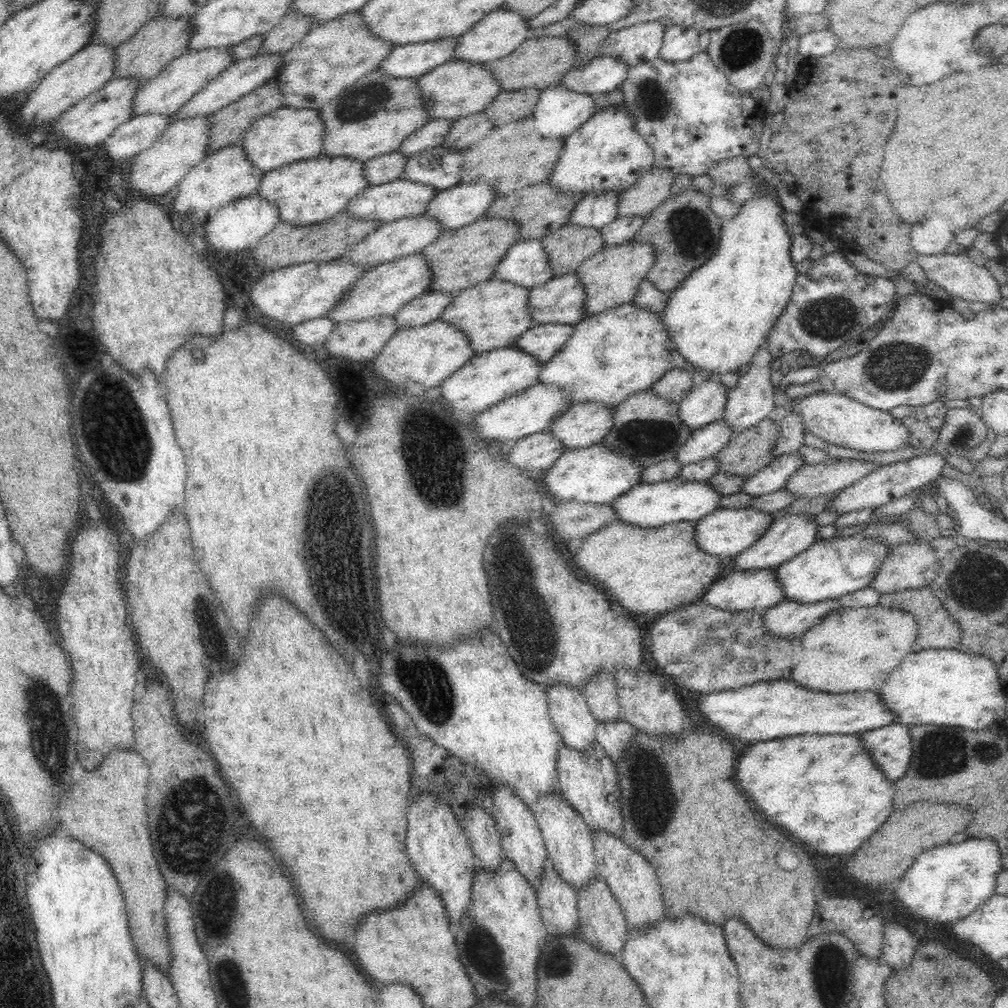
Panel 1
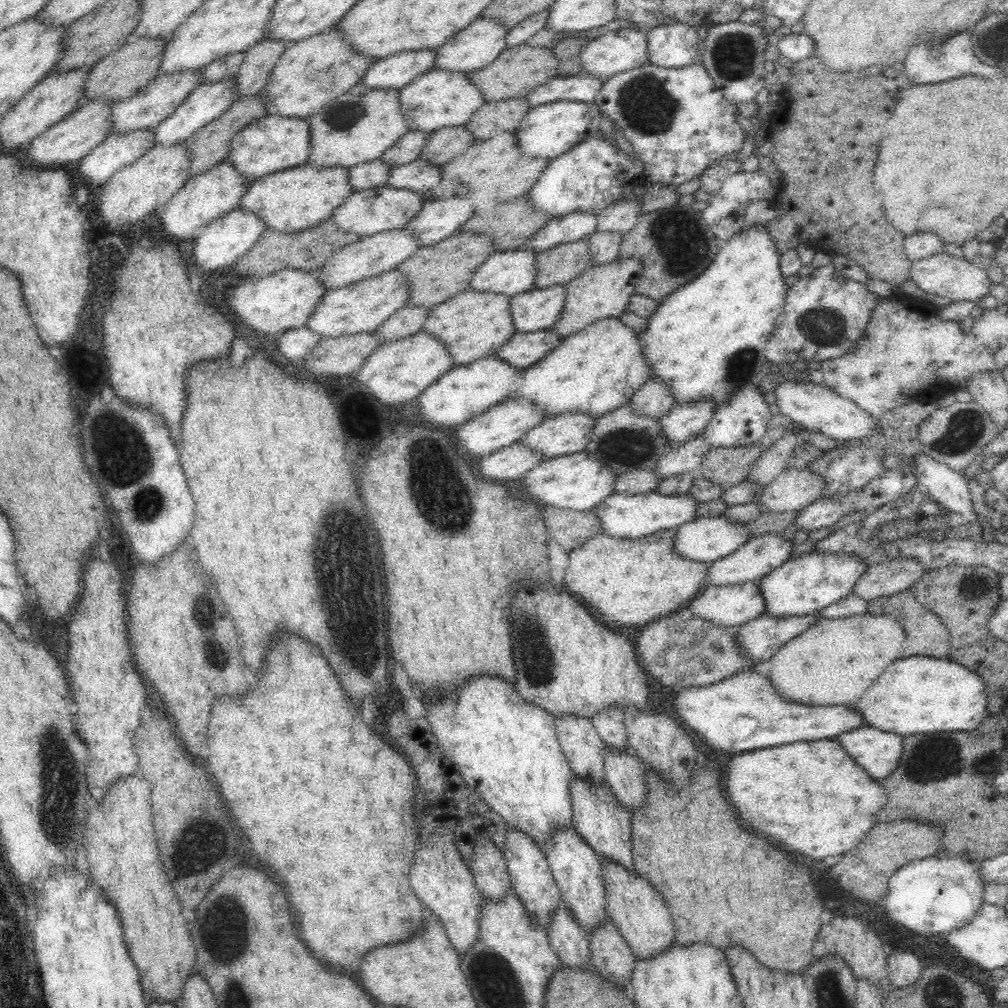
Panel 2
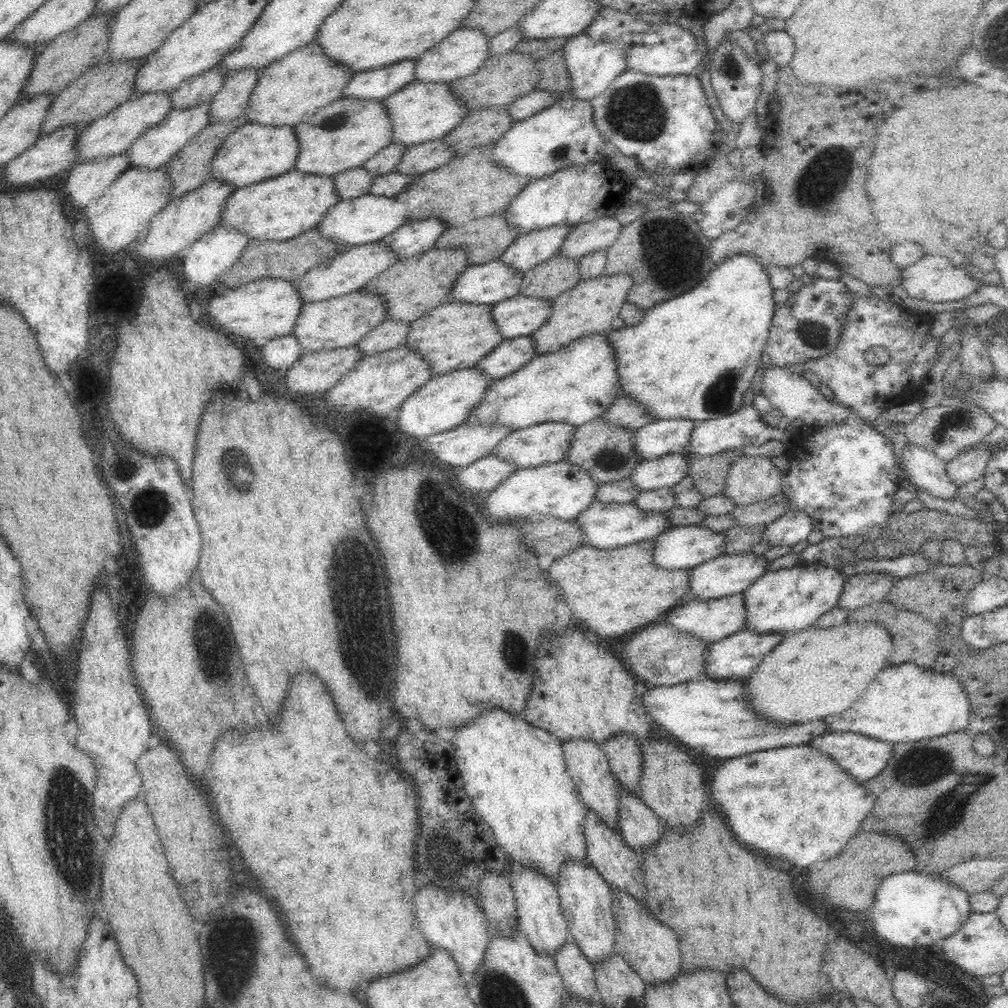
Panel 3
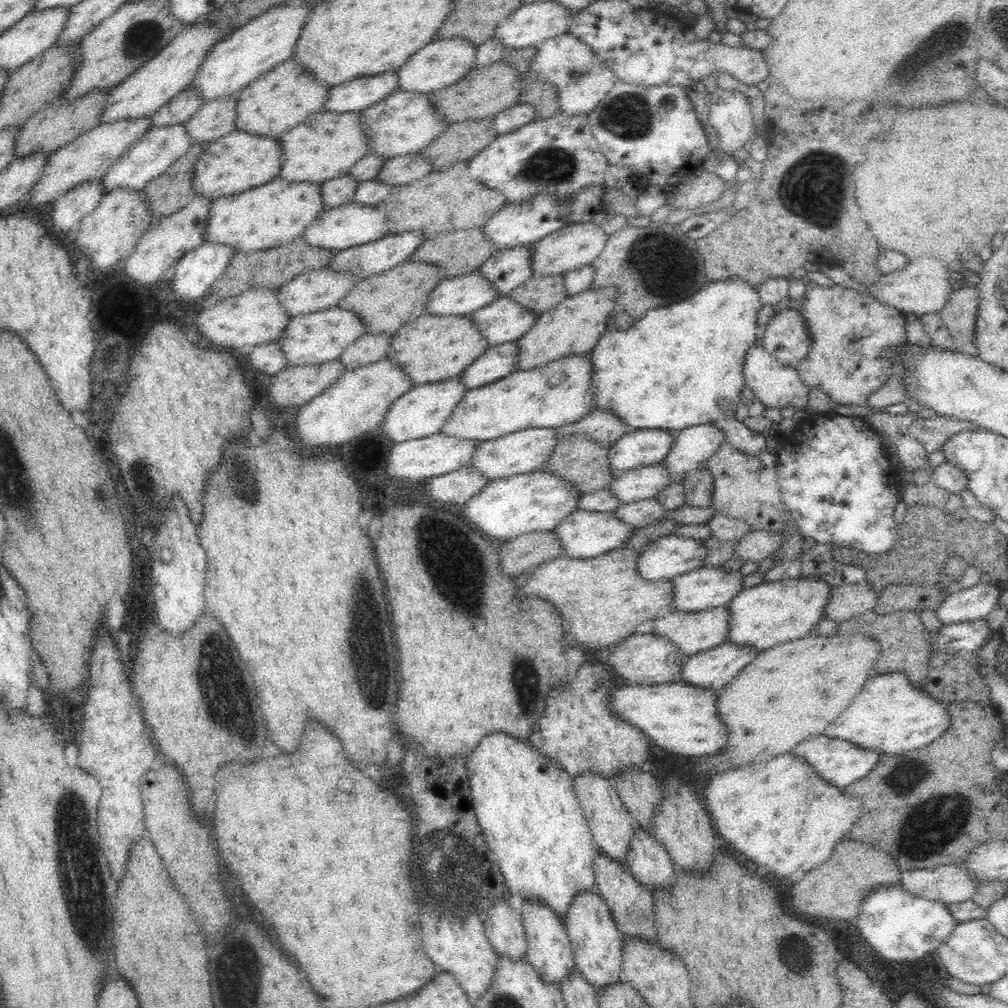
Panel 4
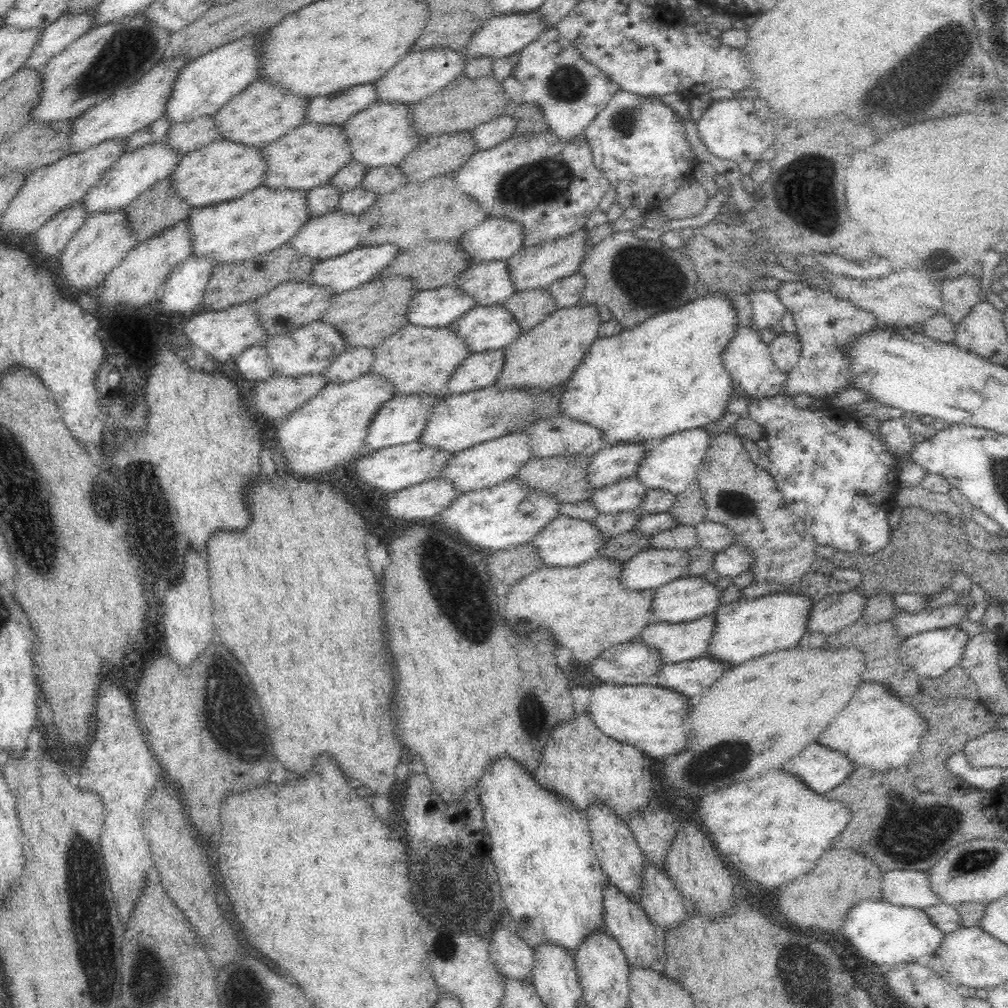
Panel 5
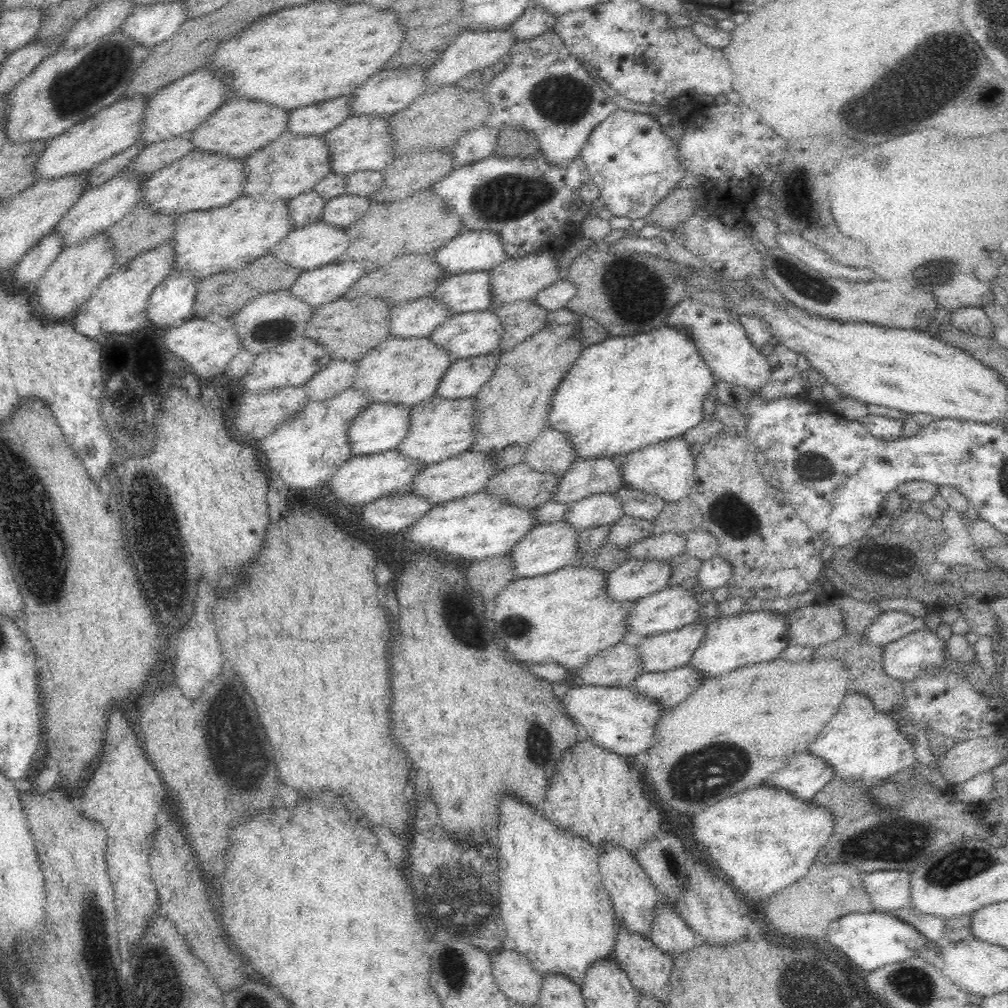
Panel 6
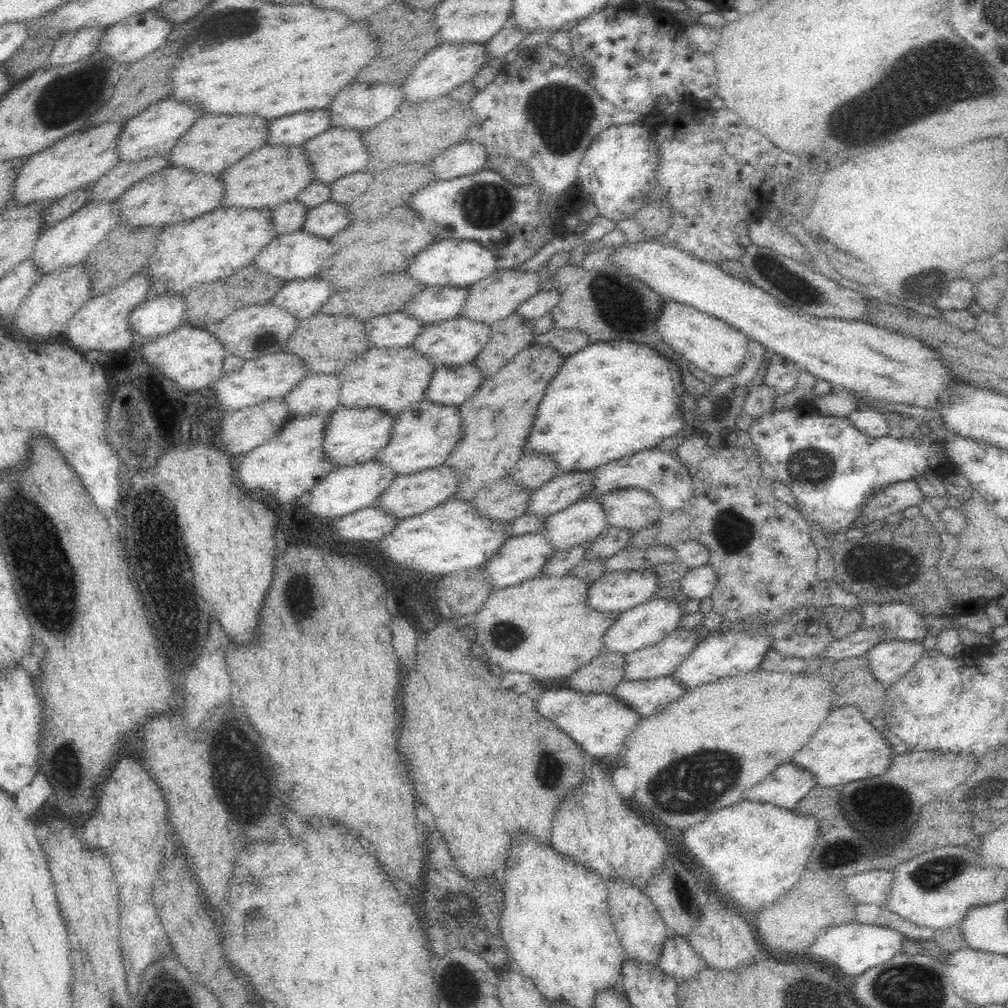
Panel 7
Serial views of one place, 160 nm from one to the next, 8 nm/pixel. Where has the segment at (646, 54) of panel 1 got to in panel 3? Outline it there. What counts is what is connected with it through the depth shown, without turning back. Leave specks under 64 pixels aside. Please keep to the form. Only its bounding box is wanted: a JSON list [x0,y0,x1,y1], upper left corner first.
[557,34,624,101]

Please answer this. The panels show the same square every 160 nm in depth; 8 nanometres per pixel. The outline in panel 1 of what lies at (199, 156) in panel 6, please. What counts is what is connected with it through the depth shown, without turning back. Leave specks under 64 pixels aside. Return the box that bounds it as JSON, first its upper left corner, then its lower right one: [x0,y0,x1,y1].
[239,106,324,173]

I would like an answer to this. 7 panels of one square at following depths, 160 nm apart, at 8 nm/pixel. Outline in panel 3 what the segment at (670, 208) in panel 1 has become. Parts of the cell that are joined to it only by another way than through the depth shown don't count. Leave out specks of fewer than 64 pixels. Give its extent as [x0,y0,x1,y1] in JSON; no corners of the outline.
[602,211,714,309]

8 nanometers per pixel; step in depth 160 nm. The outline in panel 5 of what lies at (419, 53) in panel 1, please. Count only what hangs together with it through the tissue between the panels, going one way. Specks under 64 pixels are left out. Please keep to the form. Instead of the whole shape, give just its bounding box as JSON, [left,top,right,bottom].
[304,82,375,125]

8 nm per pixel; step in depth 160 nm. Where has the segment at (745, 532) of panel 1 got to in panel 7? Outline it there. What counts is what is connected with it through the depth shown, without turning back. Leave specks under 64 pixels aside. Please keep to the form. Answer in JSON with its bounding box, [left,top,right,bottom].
[586,568,658,613]

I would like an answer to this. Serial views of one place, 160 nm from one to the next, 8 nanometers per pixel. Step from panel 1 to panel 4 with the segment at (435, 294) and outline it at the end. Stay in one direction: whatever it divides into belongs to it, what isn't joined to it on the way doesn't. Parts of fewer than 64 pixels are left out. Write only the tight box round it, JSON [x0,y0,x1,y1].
[338,334,392,371]

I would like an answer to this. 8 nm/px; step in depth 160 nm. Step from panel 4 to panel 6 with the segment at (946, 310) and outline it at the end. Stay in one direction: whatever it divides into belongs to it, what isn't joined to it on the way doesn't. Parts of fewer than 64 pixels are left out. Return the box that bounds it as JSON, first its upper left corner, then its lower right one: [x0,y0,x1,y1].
[932,272,994,311]

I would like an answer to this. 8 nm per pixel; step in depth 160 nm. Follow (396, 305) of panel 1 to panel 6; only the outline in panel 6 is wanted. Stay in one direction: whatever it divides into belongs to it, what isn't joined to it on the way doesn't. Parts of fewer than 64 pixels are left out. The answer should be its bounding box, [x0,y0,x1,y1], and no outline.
[236,337,330,393]

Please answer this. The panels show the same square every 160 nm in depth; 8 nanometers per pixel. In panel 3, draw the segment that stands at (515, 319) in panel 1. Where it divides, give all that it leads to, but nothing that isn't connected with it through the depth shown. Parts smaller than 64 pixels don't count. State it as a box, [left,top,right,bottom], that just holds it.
[404,301,503,376]

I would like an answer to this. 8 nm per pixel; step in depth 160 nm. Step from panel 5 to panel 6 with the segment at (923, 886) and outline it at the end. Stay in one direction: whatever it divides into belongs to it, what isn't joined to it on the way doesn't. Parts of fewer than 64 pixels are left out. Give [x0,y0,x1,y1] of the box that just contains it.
[861,870,910,910]

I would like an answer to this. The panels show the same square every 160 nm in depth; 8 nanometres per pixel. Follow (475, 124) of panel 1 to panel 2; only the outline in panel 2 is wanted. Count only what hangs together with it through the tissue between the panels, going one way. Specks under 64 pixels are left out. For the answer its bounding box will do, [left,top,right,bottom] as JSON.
[416,125,474,166]

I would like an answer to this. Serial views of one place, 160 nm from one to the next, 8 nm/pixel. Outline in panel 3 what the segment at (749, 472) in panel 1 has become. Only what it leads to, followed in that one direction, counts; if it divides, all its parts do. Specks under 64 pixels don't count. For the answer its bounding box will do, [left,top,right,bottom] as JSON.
[688,451,743,499]

